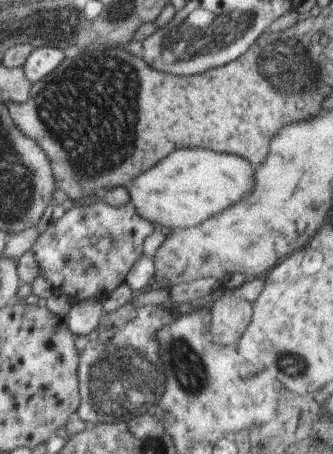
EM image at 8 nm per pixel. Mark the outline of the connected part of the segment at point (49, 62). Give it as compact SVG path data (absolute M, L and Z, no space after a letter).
M35 47L23 64L26 78L33 83L47 77L66 58L63 48Z

